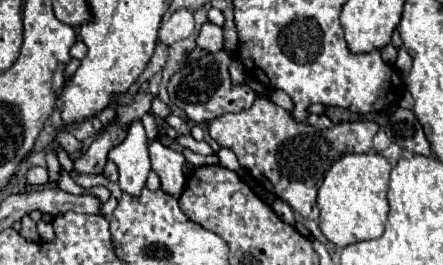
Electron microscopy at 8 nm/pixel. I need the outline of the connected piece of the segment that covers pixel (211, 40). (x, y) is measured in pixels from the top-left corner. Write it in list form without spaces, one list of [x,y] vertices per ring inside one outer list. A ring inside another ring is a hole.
[[[205,22],[201,26],[195,42],[199,48],[205,48],[207,52],[219,52],[223,48],[223,28],[219,28],[211,22]]]

